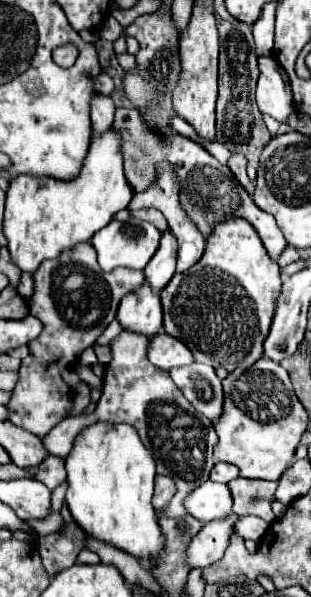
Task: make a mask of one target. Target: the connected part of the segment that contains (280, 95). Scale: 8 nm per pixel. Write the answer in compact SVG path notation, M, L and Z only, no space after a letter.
M263 55L259 57L259 71L261 75L259 75L257 93L255 93L259 111L273 117L281 125L285 125L289 115L295 109L293 109L291 89L287 89L287 83L283 77L283 69L271 55Z

